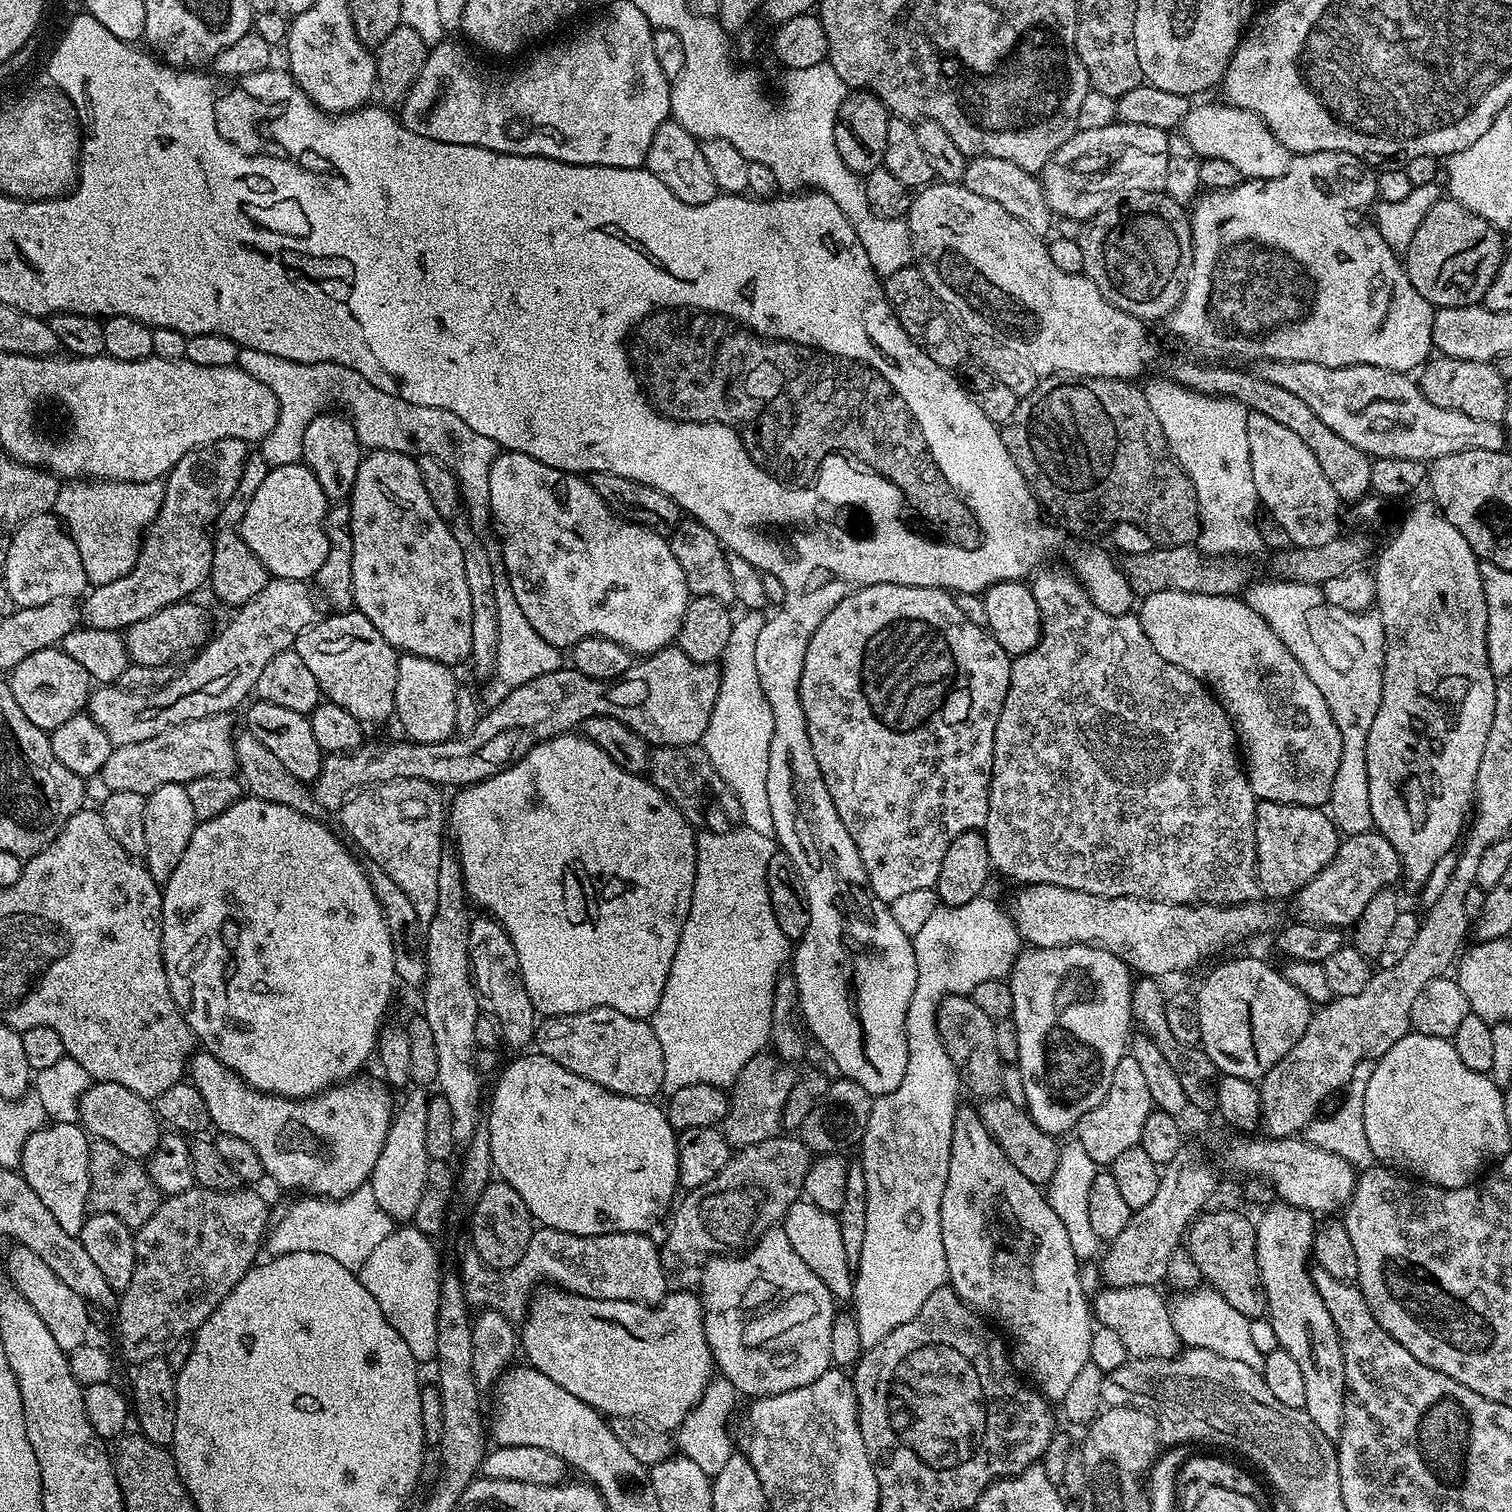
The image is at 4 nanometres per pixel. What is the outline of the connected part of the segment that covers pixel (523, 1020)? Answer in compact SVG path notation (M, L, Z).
M480 914L484 916L475 917L472 920L472 929L470 930L470 934L468 935L468 957L470 958L470 970L472 971L472 985L474 986L474 990L476 991L476 997L478 998L478 1006L480 1007L481 1012L485 1012L486 1014L491 1014L493 1018L498 1018L498 1023L502 1026L502 1038L504 1039L504 1044L507 1047L512 1048L520 1048L516 1050L524 1050L524 1048L533 1043L536 1039L536 1029L538 1027L538 1013L536 1011L536 1007L534 1006L534 1002L530 1002L530 994L526 990L526 982L522 978L522 970L518 966L518 950L514 950L514 942L510 942L510 934L506 934L506 930L500 925L499 920L493 918L488 914Z

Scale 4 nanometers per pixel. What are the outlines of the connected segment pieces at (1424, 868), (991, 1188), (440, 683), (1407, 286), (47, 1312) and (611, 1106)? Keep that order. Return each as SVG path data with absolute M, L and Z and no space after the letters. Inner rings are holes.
M1425 498L1416 504L1404 516L1396 537L1385 546L1376 560L1374 575L1376 578L1375 611L1384 627L1384 681L1382 682L1382 706L1370 725L1370 738L1366 738L1366 774L1370 778L1370 814L1375 831L1382 833L1394 846L1400 859L1403 879L1415 886L1427 884L1434 866L1442 862L1447 852L1453 851L1466 828L1470 809L1474 804L1478 762L1482 762L1482 750L1486 750L1486 734L1490 734L1490 722L1494 722L1494 698L1496 697L1495 671L1488 661L1488 607L1486 594L1480 577L1481 561L1476 551L1450 526L1450 522L1440 512L1440 508L1431 499Z
M961 1115L954 1122L953 1131L961 1131L963 1127L964 1137L961 1140L958 1136L952 1139L949 1176L946 1178L946 1190L942 1190L940 1207L942 1250L946 1250L948 1267L947 1283L969 1308L979 1312L993 1325L1001 1324L1008 1331L1013 1365L1035 1385L1045 1400L1058 1402L1074 1383L1082 1366L1089 1362L1105 1374L1122 1367L1130 1358L1126 1345L1115 1330L1094 1327L1090 1300L1082 1292L1079 1281L1080 1264L1074 1250L1070 1250L1066 1226L1062 1226L1058 1214L1054 1214L1049 1206L1047 1195L1037 1184L1030 1182L1030 1178L1021 1174L1010 1158L1006 1158L1002 1146L998 1146L996 1139L988 1133L979 1115ZM963 1176L966 1176L964 1188L956 1188L956 1180Z
M401 655L398 659L398 678L394 686L394 713L395 719L400 719L400 724L404 727L403 735L415 744L425 744L426 742L442 742L451 740L456 732L454 722L454 698L458 698L458 690L461 685L456 681L456 676L449 665L442 662L434 662L430 658L421 656Z
M1305 152L1293 155L1290 170L1286 170L1282 178L1265 180L1263 183L1245 179L1221 192L1205 191L1190 208L1192 264L1188 267L1186 287L1180 304L1175 312L1166 317L1169 330L1174 335L1181 336L1192 348L1201 348L1202 351L1213 352L1216 356L1241 356L1249 362L1266 359L1297 360L1318 362L1322 366L1330 367L1365 364L1405 374L1411 373L1411 368L1419 369L1434 352L1432 347L1434 306L1426 302L1426 298L1422 298L1418 290L1414 290L1401 257L1388 245L1386 238L1382 238L1379 227L1367 220L1368 207L1371 206L1372 199L1375 201L1378 196L1377 173L1371 172L1364 164L1367 163L1361 157L1351 156L1349 152Z
M22 1244L12 1246L8 1252L8 1261L6 1261L8 1276L22 1290L22 1298L30 1302L38 1318L42 1318L42 1323L50 1330L54 1342L62 1346L62 1350L71 1354L76 1348L81 1348L89 1339L88 1330L90 1331L90 1308L85 1304L84 1299L70 1286L65 1286L60 1279L55 1276L54 1270L34 1254L34 1250L28 1250Z
M520 1054L517 1060L512 1060L503 1065L502 1071L495 1077L496 1080L496 1089L492 1092L492 1105L487 1105L486 1108L486 1127L488 1130L488 1137L490 1138L490 1150L492 1151L492 1166L495 1172L495 1175L506 1181L510 1186L514 1186L514 1190L518 1190L518 1194L522 1197L522 1202L526 1202L526 1206L530 1210L533 1221L539 1222L543 1227L553 1228L554 1230L562 1230L566 1234L582 1234L583 1236L597 1236L598 1234L610 1234L611 1232L643 1232L647 1233L648 1228L652 1228L660 1220L660 1215L664 1211L667 1213L669 1209L673 1207L674 1201L678 1196L678 1185L680 1179L678 1178L678 1150L676 1149L676 1138L677 1131L676 1129L670 1126L668 1121L668 1113L663 1107L660 1108L656 1105L656 1102L653 1102L651 1099L639 1100L633 1096L623 1096L617 1092L611 1092L606 1090L602 1086L598 1086L598 1082L590 1082L590 1078L582 1078L578 1074L574 1074L570 1070L566 1070L562 1066L558 1066L558 1062L554 1062L550 1058L539 1054L531 1054L532 1056L524 1056L528 1054Z

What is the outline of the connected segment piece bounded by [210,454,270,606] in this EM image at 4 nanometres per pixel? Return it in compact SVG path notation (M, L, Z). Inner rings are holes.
M249 454L234 495L230 497L230 502L226 502L226 506L222 506L222 514L218 514L216 519L216 527L212 533L210 589L212 588L213 594L224 604L239 606L250 602L250 598L262 594L262 590L270 579L266 566L262 566L258 554L254 554L254 550L250 550L250 546L246 546L239 530L242 518L246 514L246 506L250 506L250 498L254 498L254 494L258 494L258 486L262 486L262 482L266 482L268 470L268 464L259 454Z

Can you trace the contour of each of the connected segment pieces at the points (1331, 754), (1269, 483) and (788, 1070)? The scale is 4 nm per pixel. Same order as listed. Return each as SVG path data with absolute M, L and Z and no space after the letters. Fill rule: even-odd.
M1162 590L1143 597L1141 604L1144 605L1138 608L1140 625L1142 630L1146 630L1146 638L1150 638L1150 646L1154 646L1154 650L1158 650L1166 662L1174 662L1174 666L1207 684L1213 696L1228 712L1236 729L1250 790L1254 790L1257 801L1324 808L1334 786L1334 774L1338 774L1338 762L1342 758L1342 734L1338 726L1334 726L1326 698L1322 698L1318 686L1314 686L1306 670L1298 666L1298 658L1286 650L1282 638L1270 630L1270 626L1248 603L1235 596Z
M1249 411L1246 418L1246 442L1250 442L1250 470L1254 474L1257 501L1278 520L1278 525L1289 534L1295 547L1326 546L1326 542L1341 531L1336 511L1342 508L1342 502L1336 497L1334 486L1330 486L1326 474L1322 474L1322 466L1318 466L1318 458L1310 454L1306 442L1302 442L1290 426L1282 426L1274 422L1274 418L1266 418L1266 414L1253 411Z
M768 1050L759 1052L742 1066L742 1074L730 1085L728 1113L722 1125L723 1134L733 1149L749 1148L781 1135L782 1110L798 1075L797 1069L792 1068L795 1067L789 1061L781 1060Z

